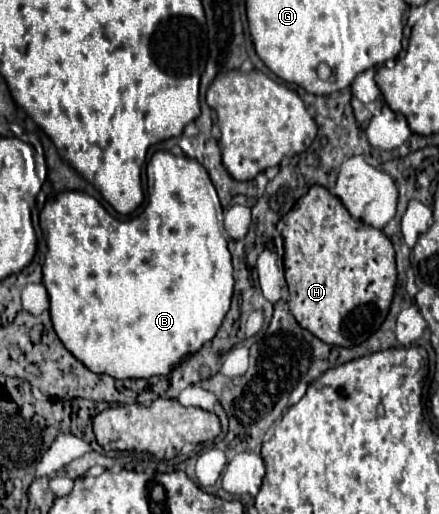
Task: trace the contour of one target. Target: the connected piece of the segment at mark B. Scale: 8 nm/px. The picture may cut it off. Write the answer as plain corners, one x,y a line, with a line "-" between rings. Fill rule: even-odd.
159,150
151,156
147,164
147,192
149,192
149,202
143,214
133,216
129,220
113,218
93,196
85,192
61,192
48,199
40,213
40,227
47,242
47,252
42,265
43,286
47,288
51,300
49,312
53,328
63,346
95,374
109,374
113,378
167,376
185,356
197,352
205,342
209,342
215,336
215,332
225,320
225,314
229,312
234,291
233,266
231,266
228,241
219,228
219,220
215,214
213,200
217,198
217,192
215,186
211,184
207,170
193,158
173,156
169,152
-
93,226
97,226
97,234
101,234
101,230
109,230
109,238
101,238
101,246
93,246

